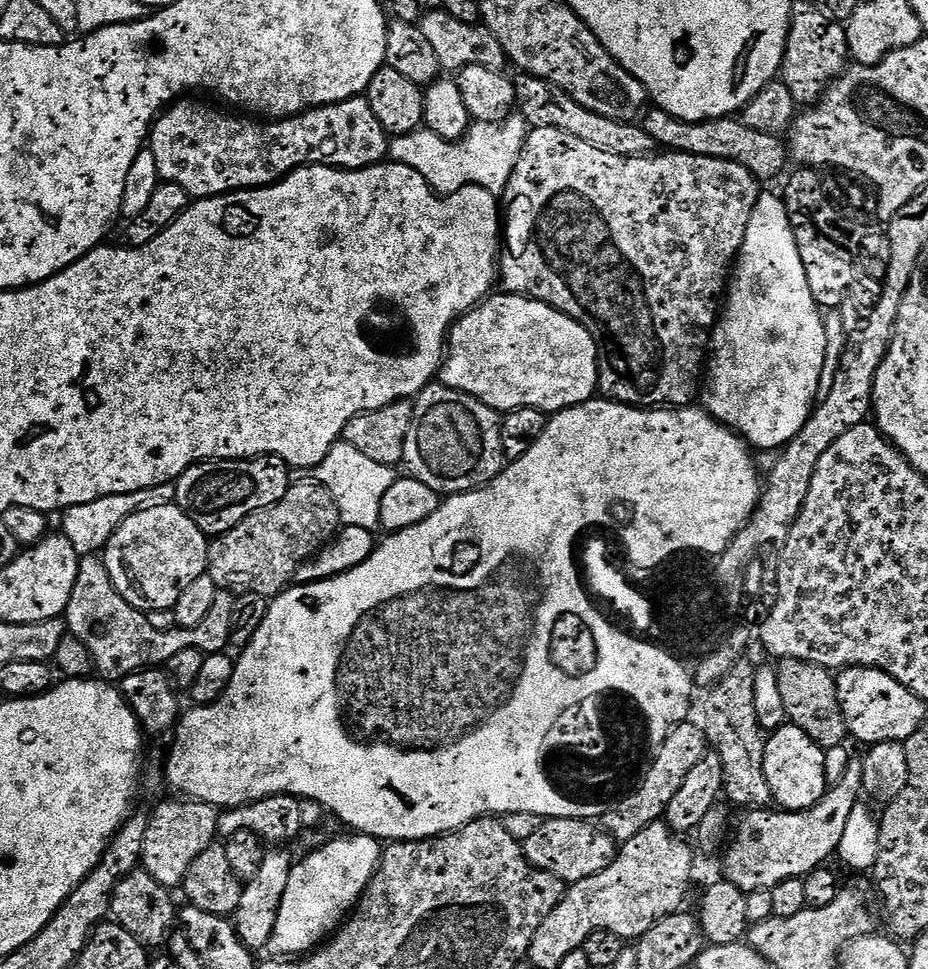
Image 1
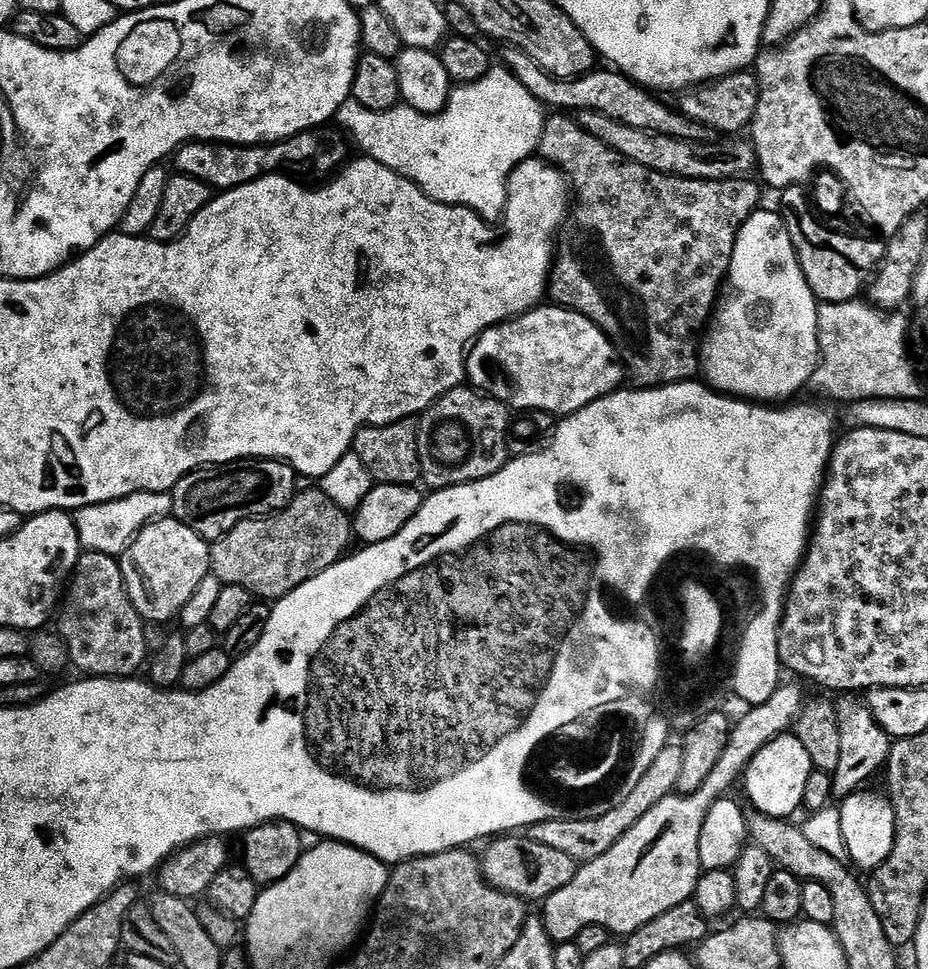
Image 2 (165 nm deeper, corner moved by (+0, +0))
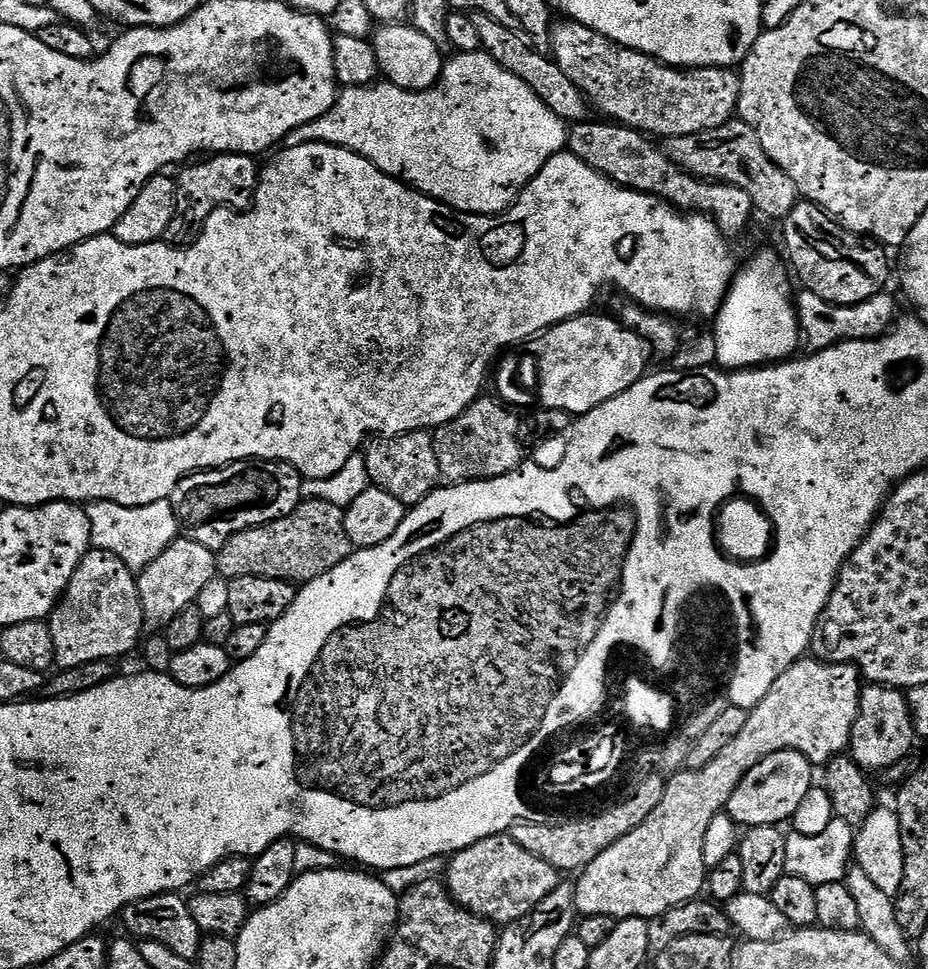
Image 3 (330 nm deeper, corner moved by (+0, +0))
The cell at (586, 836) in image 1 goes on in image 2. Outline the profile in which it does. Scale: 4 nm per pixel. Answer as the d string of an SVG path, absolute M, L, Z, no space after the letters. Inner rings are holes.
M504 834L493 839L492 844L482 855L484 877L499 892L508 892L525 902L543 902L550 894L562 890L576 876L578 862L562 850L553 850L551 846L542 846L524 834Z

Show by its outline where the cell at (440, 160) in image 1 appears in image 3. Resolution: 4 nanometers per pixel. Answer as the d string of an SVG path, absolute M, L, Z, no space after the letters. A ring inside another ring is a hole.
M483 50L474 53L461 52L453 56L453 60L451 57L445 63L439 82L425 92L411 92L387 82L369 84L366 88L344 88L337 95L334 106L326 115L288 135L287 147L293 148L303 144L333 144L366 158L387 176L403 180L409 188L415 188L416 191L434 198L439 204L444 204L456 212L469 212L475 216L500 216L515 204L516 199L524 193L525 186L540 173L542 166L546 166L550 158L567 149L569 125L565 124L562 118L558 118L558 114L554 114L554 110L550 110L550 106L546 106L546 102L542 102L542 98L538 98L538 94L534 94L534 90L530 90L530 86L526 86L522 78L514 78L510 70L502 70L502 66L498 66L498 62L494 62L494 58L490 58L487 52Z

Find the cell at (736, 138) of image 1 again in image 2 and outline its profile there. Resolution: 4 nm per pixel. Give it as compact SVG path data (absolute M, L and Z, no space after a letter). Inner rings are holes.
M511 46L505 47L503 51L503 67L508 69L511 76L518 78L518 82L522 82L522 86L526 86L526 90L530 90L530 94L534 94L536 101L543 104L545 109L555 110L560 114L606 114L606 118L614 118L614 122L623 122L625 126L634 126L634 130L646 130L650 134L662 134L666 138L702 141L709 139L710 129L686 118L675 107L670 108L655 100L658 98L649 89L641 88L623 72L593 70L584 73L583 76L576 76L573 80L559 80L546 70L542 70L542 66L538 66L538 62L530 58L530 54Z

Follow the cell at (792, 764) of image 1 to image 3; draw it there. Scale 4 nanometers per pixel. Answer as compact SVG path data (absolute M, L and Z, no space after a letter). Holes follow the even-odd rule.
M770 754L770 758L758 762L758 766L754 766L754 770L750 770L750 774L746 774L742 782L738 782L726 812L737 826L757 828L763 824L783 825L783 820L784 823L791 821L798 806L802 806L802 798L806 798L806 794L814 786L812 772L814 766L802 754Z

